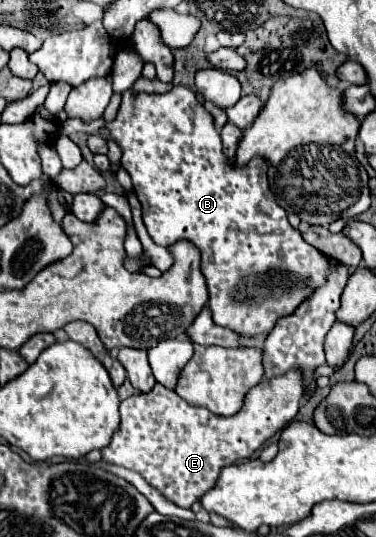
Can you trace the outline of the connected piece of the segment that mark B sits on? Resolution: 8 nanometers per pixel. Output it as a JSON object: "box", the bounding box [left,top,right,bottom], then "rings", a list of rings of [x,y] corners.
{"box":[110,85,332,337],"rings":[[[176,85],[172,91],[168,93],[154,93],[154,95],[148,95],[148,93],[138,93],[134,95],[132,91],[126,91],[124,97],[122,97],[122,103],[120,103],[120,109],[118,109],[118,115],[116,119],[110,123],[110,137],[114,141],[120,143],[122,147],[122,167],[130,173],[132,177],[132,185],[138,193],[138,199],[142,203],[142,217],[144,217],[144,225],[150,233],[150,237],[154,239],[154,243],[162,245],[162,247],[168,247],[180,239],[188,239],[192,243],[196,243],[196,247],[202,251],[202,273],[206,277],[206,285],[208,285],[208,305],[210,305],[210,311],[212,311],[212,319],[216,325],[220,327],[228,327],[232,329],[234,333],[238,333],[240,337],[254,337],[254,335],[260,335],[260,333],[268,333],[276,321],[280,317],[288,317],[292,315],[302,301],[306,301],[316,289],[320,289],[326,281],[328,281],[328,273],[332,273],[332,261],[328,255],[320,253],[316,247],[308,245],[300,231],[296,231],[288,219],[286,219],[286,211],[280,209],[272,197],[272,191],[268,189],[268,179],[266,179],[266,169],[268,169],[268,163],[262,159],[262,157],[254,157],[248,161],[248,165],[244,167],[234,167],[228,163],[228,159],[224,157],[222,153],[222,141],[220,141],[220,133],[214,129],[214,121],[210,117],[210,113],[206,113],[206,109],[202,107],[202,103],[196,99],[196,93],[192,93],[188,87],[182,87],[182,85]]]}

